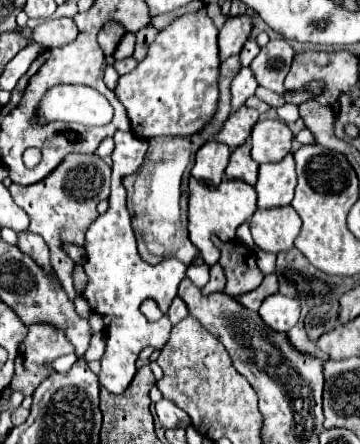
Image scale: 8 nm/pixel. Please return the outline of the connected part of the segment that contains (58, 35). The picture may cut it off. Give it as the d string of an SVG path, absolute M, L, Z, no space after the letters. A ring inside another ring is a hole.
M67 17L49 19L33 29L33 41L45 47L61 47L67 43L67 33L69 33L69 41L77 37L77 27L73 19L67 19Z

